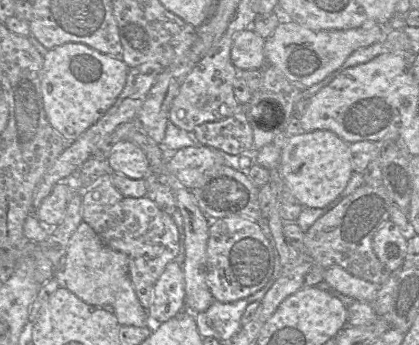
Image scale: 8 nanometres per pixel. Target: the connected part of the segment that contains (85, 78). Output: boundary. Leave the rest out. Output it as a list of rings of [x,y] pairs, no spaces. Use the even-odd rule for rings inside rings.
[[[67,42],[48,49],[43,56],[40,87],[44,110],[52,128],[67,143],[74,142],[115,103],[125,86],[128,72],[129,67],[123,60],[84,43]]]

